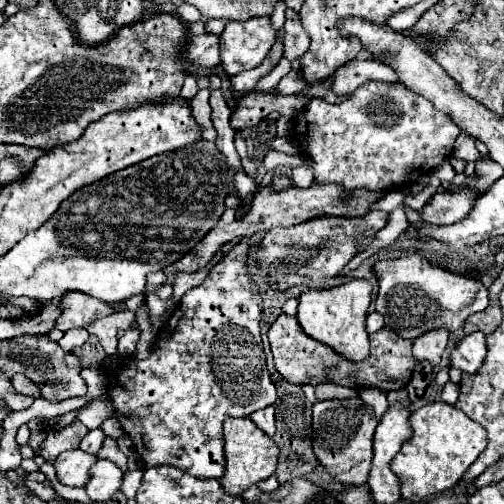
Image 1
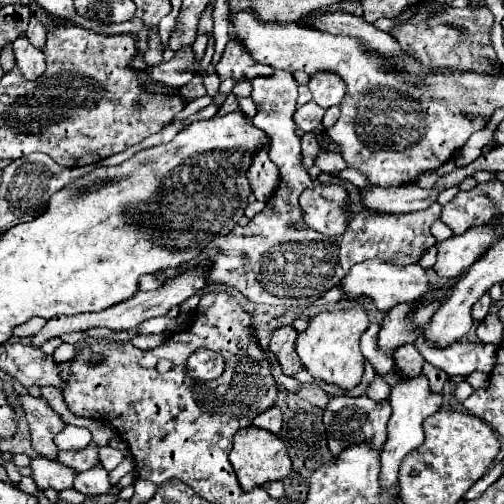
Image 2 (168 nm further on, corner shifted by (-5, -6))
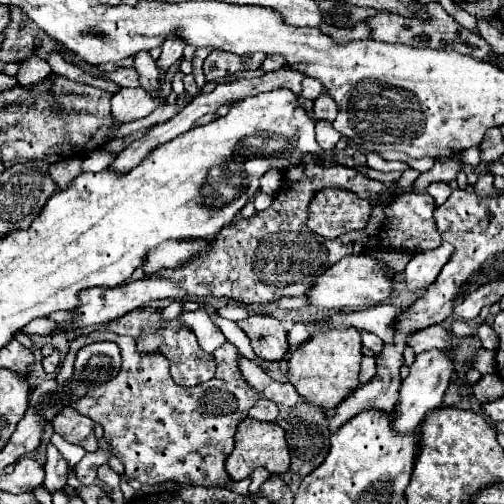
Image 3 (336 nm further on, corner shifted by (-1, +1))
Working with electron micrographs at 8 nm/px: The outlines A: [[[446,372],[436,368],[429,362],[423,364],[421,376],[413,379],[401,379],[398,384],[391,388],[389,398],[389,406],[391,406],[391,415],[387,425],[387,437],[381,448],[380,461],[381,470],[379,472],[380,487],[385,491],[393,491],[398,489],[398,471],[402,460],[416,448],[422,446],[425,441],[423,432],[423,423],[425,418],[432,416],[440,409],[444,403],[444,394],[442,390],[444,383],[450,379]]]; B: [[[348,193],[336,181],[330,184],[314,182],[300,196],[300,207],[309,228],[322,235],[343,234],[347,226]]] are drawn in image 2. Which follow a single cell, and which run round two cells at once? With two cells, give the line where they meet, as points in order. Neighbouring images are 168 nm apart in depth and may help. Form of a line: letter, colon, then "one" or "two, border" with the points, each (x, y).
A: two, border (421, 375), (425, 377), (429, 387), (434, 392), (441, 393)
B: one

